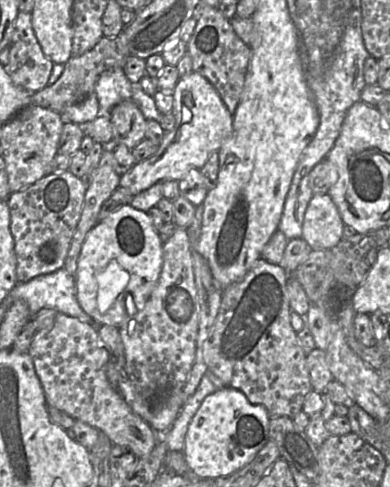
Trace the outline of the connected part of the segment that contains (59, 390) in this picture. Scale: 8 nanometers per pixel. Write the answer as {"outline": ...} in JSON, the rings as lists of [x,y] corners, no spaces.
{"outline":[[[58,312],[51,326],[37,331],[27,351],[33,361],[48,407],[54,407],[69,414],[108,436],[113,445],[127,447],[137,457],[147,457],[156,442],[156,432],[140,416],[133,412],[119,391],[107,378],[108,352],[102,346],[97,328],[78,318]]]}

